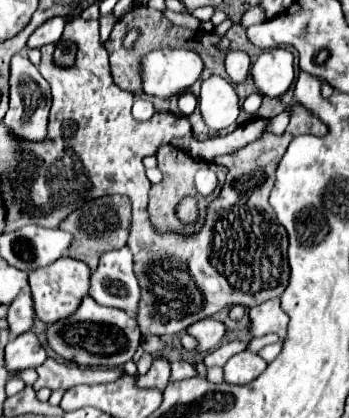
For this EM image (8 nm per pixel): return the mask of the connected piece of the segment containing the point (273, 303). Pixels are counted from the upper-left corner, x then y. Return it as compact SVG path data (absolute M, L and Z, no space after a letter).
M271 299L253 309L251 333L253 333L253 337L277 333L281 339L285 339L287 323L289 323L289 317L285 317L285 313L281 311L279 299Z

